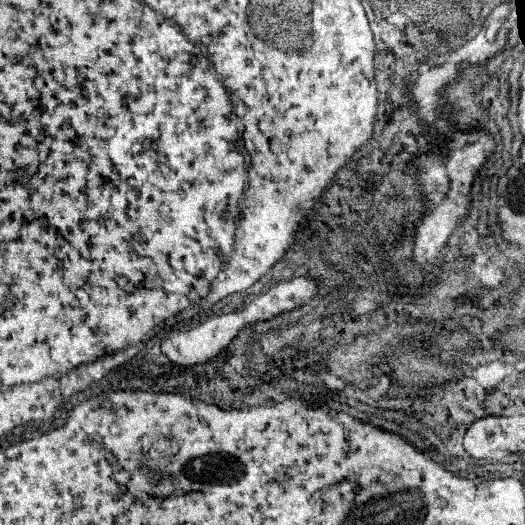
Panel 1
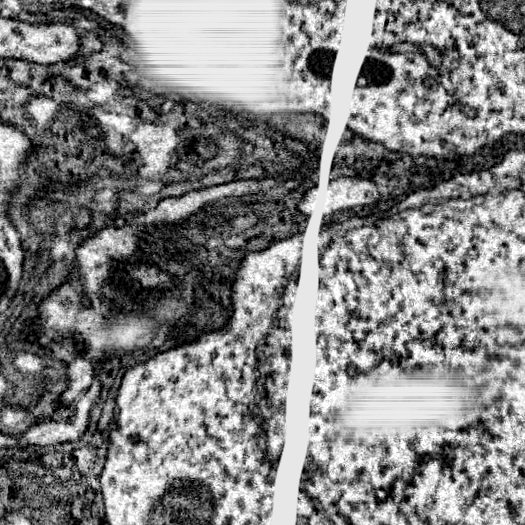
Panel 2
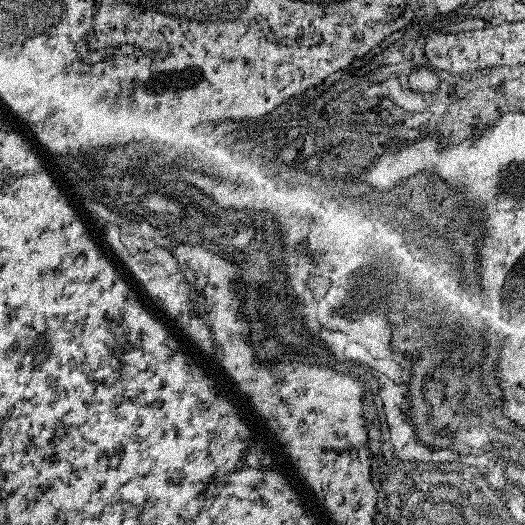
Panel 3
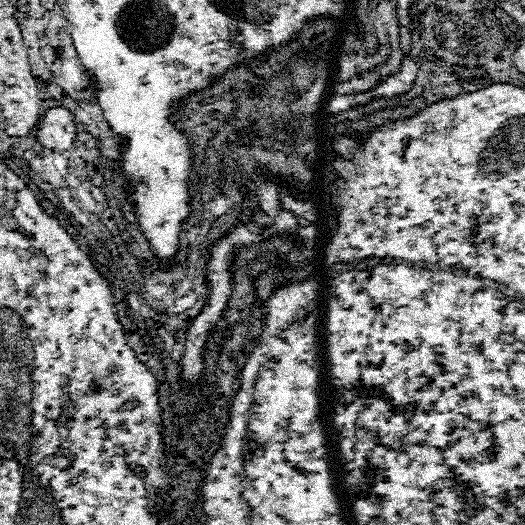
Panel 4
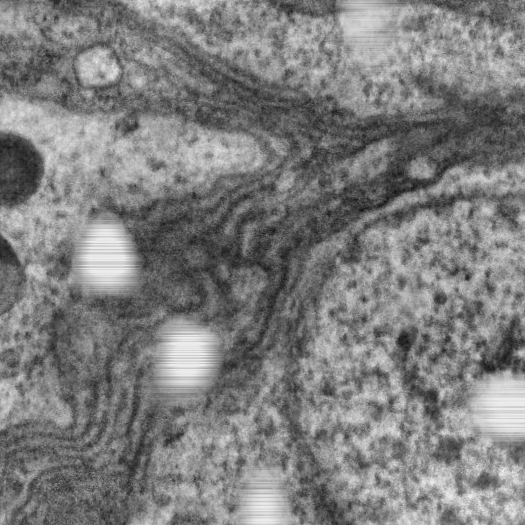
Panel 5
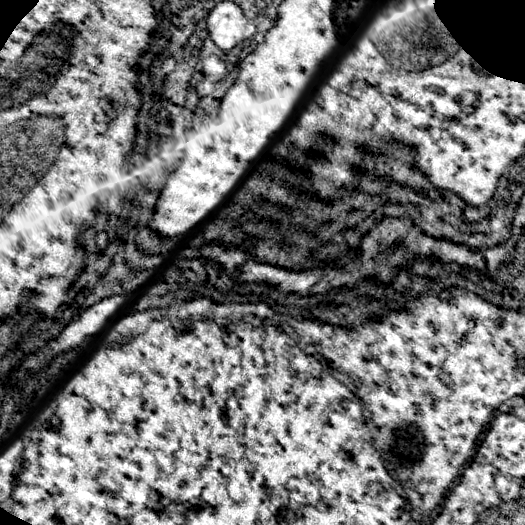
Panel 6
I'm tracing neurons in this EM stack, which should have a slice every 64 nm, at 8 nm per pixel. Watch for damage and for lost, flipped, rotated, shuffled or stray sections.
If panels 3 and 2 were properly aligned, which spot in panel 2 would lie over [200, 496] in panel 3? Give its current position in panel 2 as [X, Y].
[345, 518]

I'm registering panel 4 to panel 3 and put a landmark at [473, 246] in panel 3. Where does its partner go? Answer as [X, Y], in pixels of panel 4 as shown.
[220, 58]

